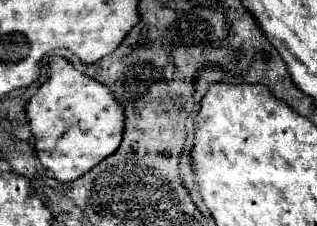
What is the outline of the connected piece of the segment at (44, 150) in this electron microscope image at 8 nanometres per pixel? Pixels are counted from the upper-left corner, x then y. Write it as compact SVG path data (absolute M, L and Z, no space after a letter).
M50 56L52 78L38 88L38 94L26 106L26 114L36 136L38 156L60 182L72 182L84 176L100 160L114 154L124 134L124 108L98 80L78 72L66 58Z

